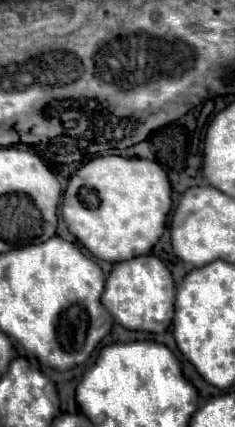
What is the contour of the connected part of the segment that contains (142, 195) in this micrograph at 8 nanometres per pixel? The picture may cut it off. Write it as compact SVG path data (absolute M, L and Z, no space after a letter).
M100 156L84 164L70 178L64 192L62 218L78 242L96 258L122 262L152 250L164 232L170 208L172 190L160 164L144 158Z

